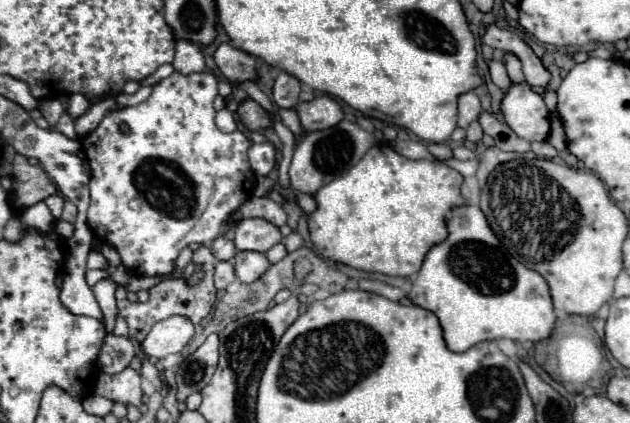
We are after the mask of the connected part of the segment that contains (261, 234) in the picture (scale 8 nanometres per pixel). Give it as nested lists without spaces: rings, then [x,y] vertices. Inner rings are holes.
[[[244,219],[236,225],[234,245],[238,251],[268,251],[280,243],[282,235],[276,225],[266,219]]]

